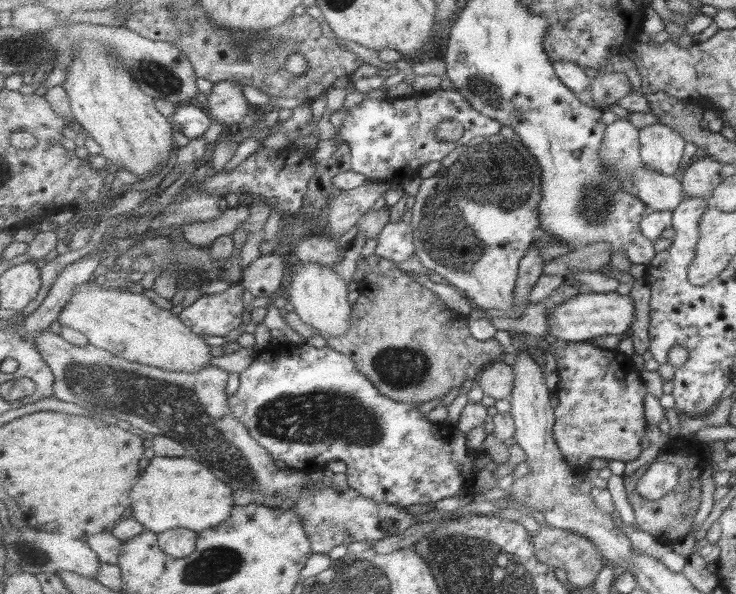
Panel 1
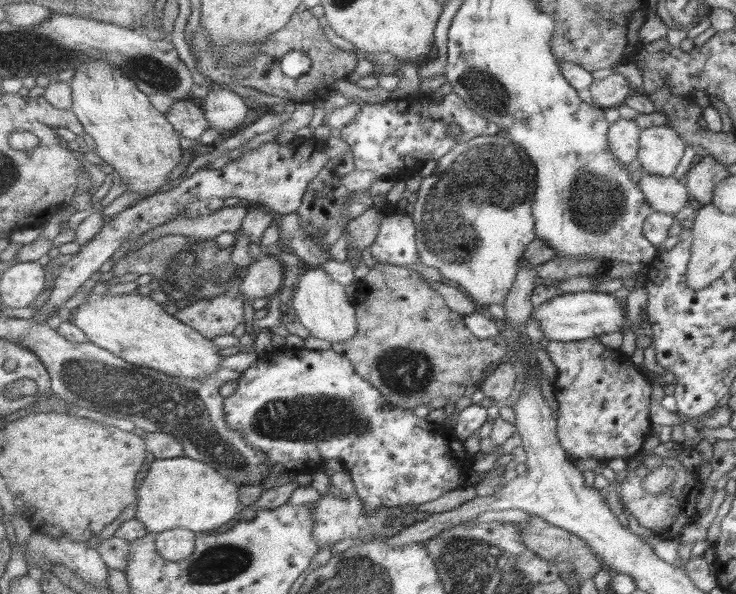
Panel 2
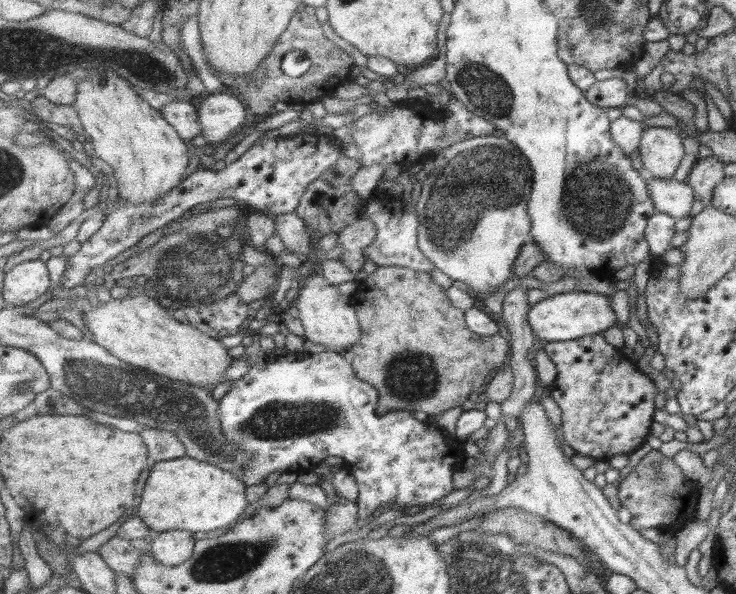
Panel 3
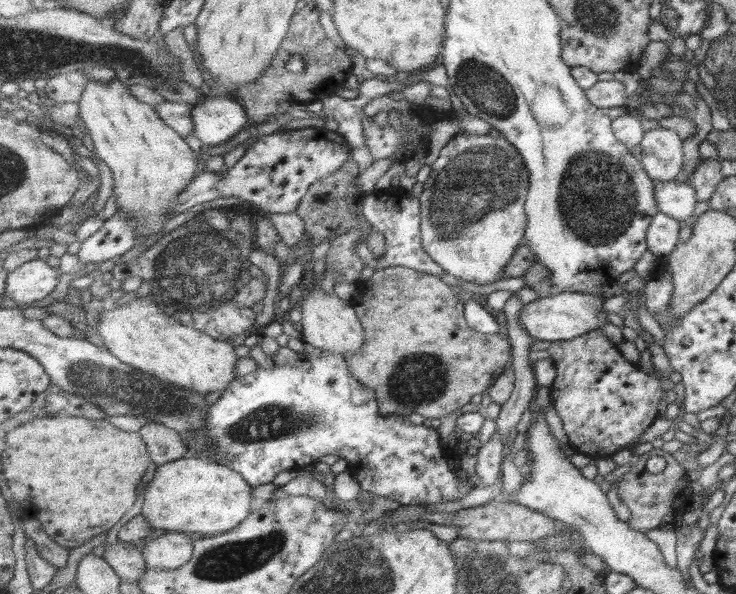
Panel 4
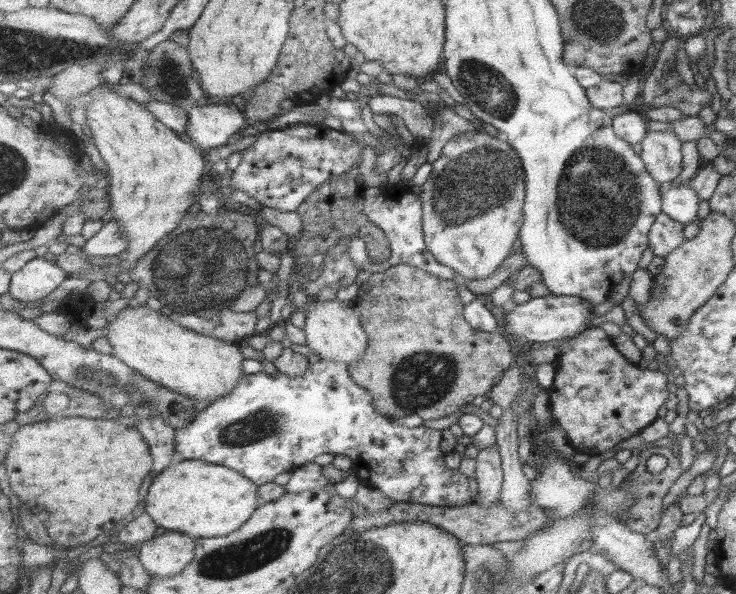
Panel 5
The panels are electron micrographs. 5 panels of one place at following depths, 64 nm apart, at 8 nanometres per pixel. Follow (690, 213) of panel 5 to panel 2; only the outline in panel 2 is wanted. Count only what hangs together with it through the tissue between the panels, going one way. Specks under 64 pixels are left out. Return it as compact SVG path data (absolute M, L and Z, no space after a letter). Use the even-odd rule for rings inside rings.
M642 172L638 180L638 187L644 201L654 211L672 216L691 199L682 180L677 180L672 175L664 177Z

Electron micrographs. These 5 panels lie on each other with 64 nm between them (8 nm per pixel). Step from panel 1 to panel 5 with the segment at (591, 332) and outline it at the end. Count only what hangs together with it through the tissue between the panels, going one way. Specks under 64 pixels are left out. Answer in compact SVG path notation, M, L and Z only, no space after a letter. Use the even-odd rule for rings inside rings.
M549 295L532 298L525 304L515 304L511 311L505 309L505 329L515 342L527 342L534 347L542 342L577 335L587 329L591 308L592 304L589 301L576 296Z

